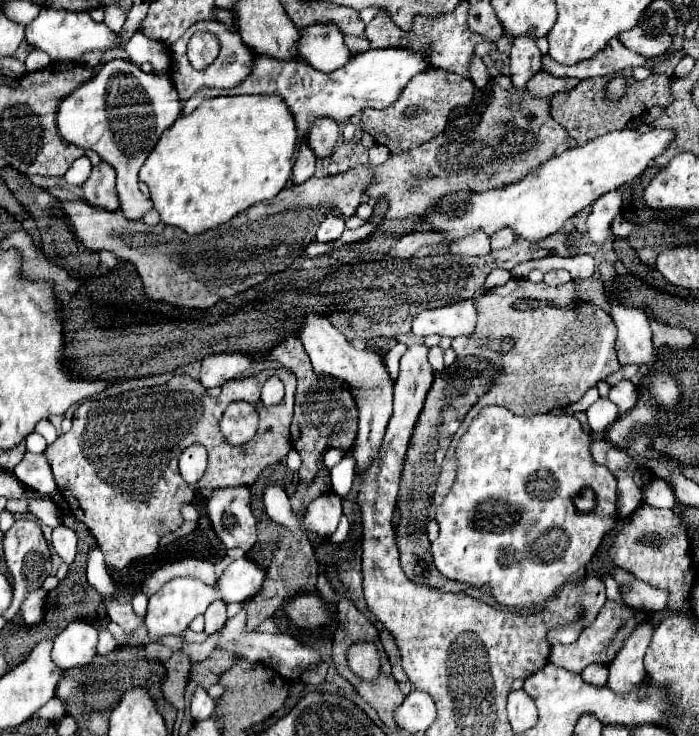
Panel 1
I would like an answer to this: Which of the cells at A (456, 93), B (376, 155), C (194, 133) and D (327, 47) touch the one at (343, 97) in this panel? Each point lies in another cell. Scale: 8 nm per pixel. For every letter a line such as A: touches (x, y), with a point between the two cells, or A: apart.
A: touches (398, 94)
B: apart
C: touches (283, 102)
D: touches (321, 70)

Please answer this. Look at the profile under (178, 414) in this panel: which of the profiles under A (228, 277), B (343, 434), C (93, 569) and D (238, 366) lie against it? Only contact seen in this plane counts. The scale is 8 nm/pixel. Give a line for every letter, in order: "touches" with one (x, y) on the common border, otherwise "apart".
A: apart
B: touches (294, 402)
C: touches (103, 558)
D: touches (231, 379)

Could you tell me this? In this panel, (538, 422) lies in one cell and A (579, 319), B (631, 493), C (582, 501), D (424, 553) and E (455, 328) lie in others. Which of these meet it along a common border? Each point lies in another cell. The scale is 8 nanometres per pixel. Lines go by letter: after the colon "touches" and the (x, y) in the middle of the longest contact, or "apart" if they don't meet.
A: touches (467, 429)
B: touches (616, 495)
C: touches (579, 492)
D: touches (441, 571)
E: apart

